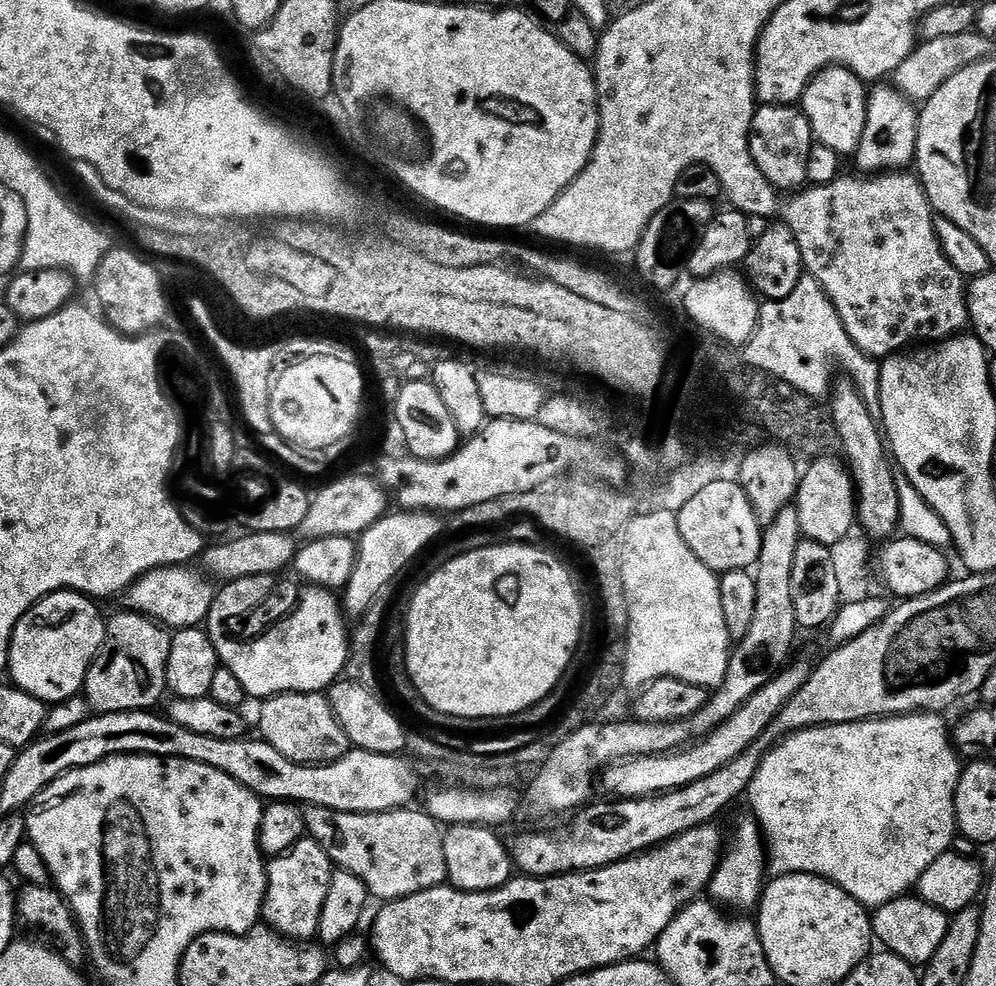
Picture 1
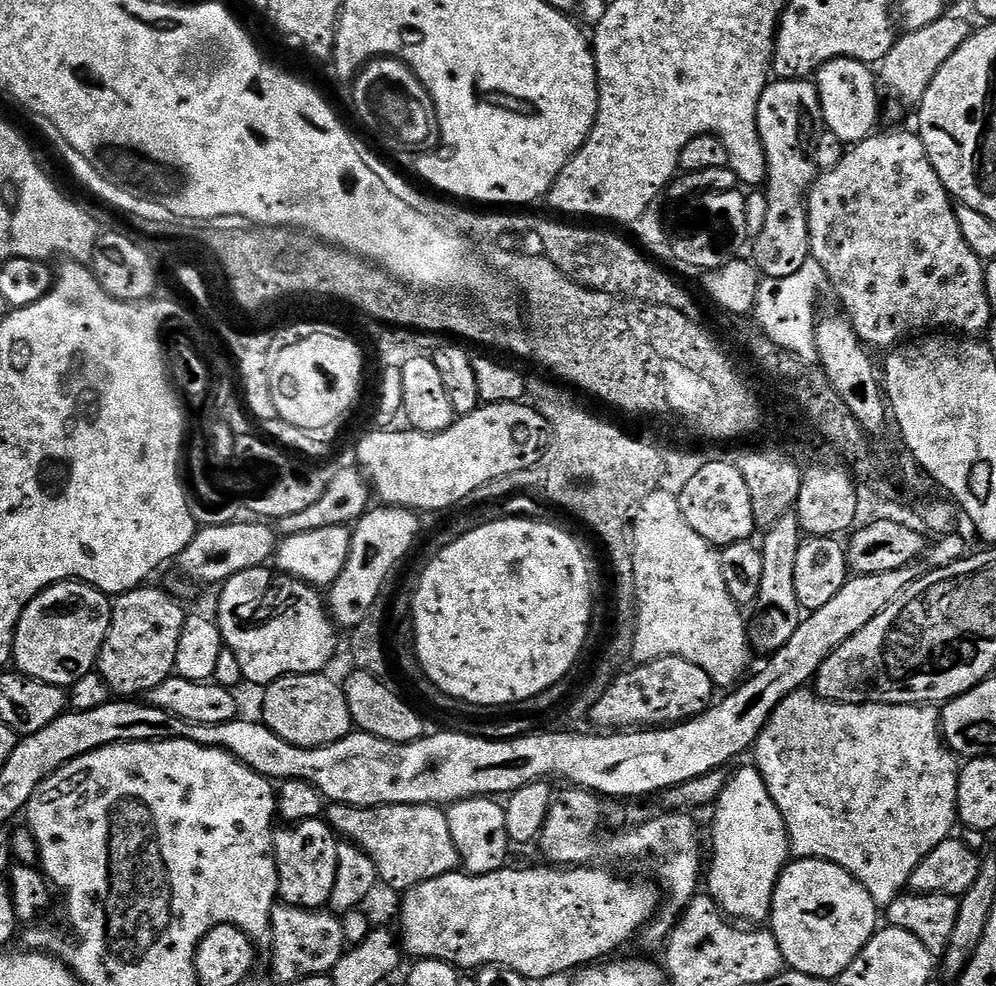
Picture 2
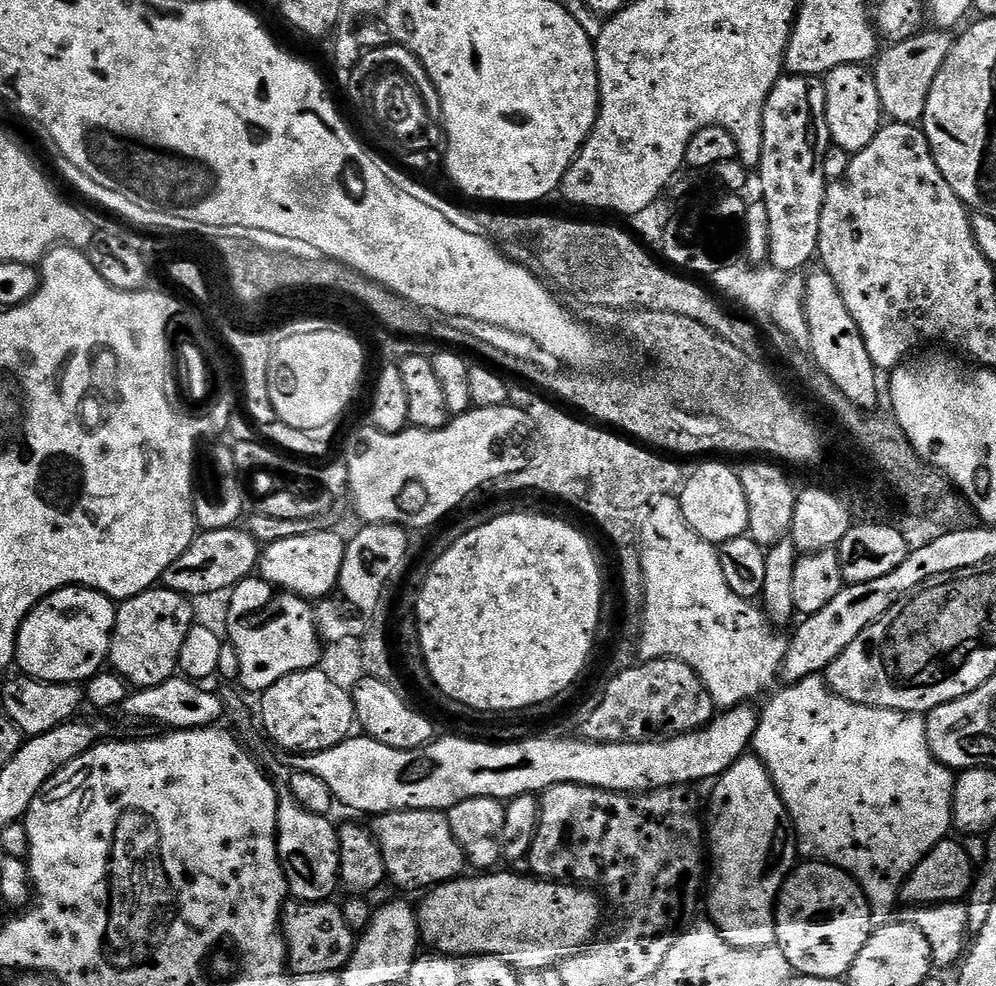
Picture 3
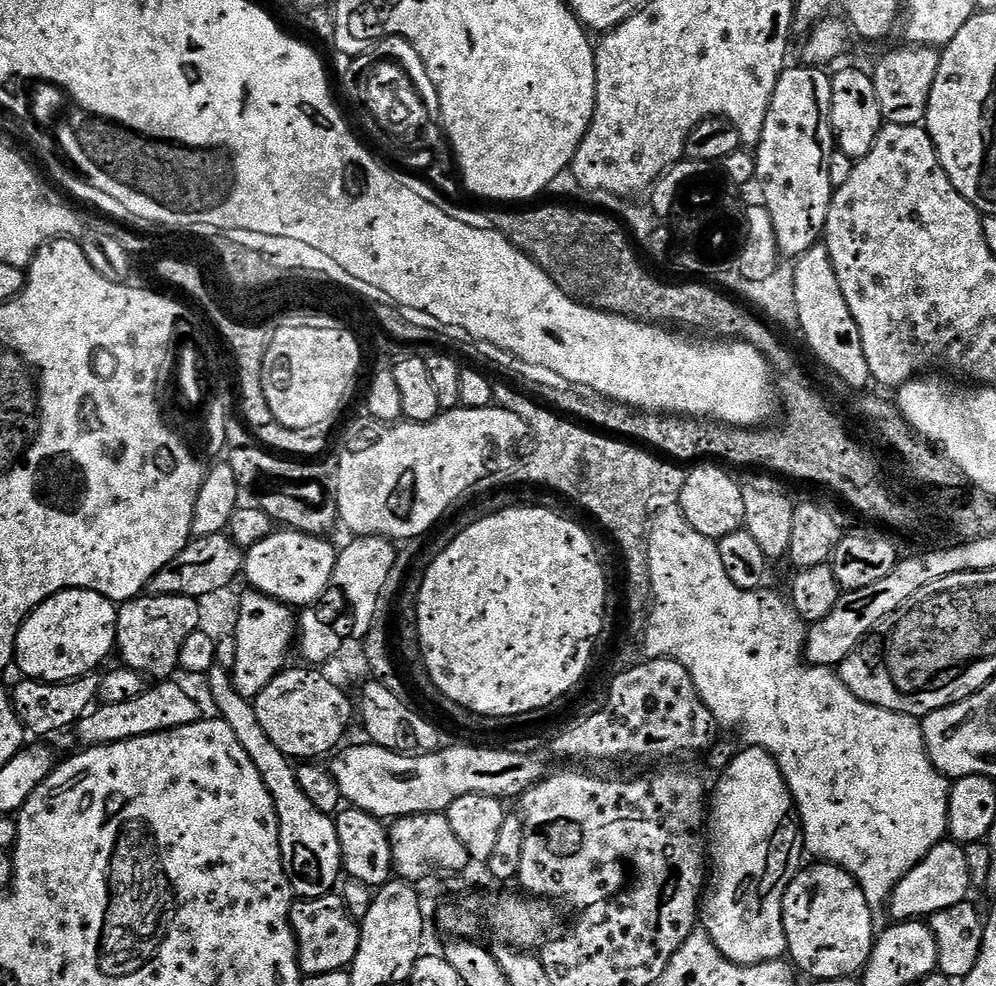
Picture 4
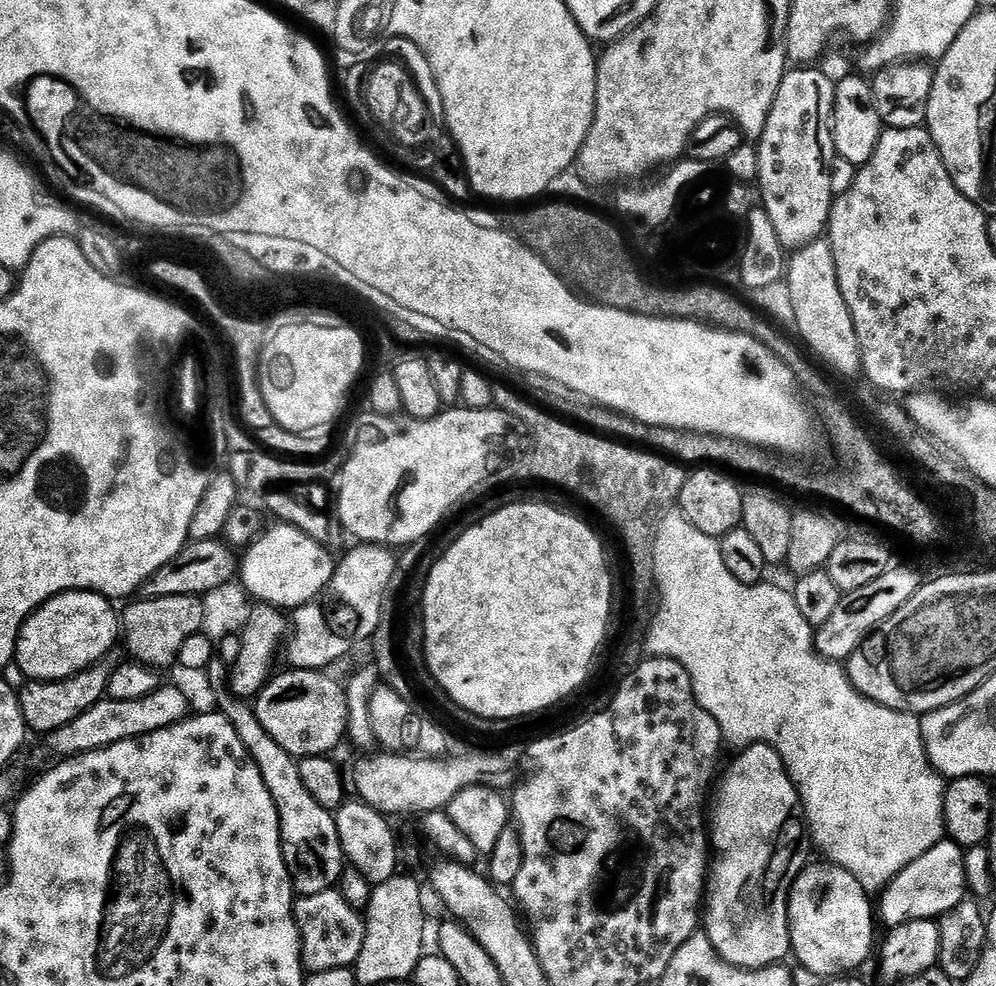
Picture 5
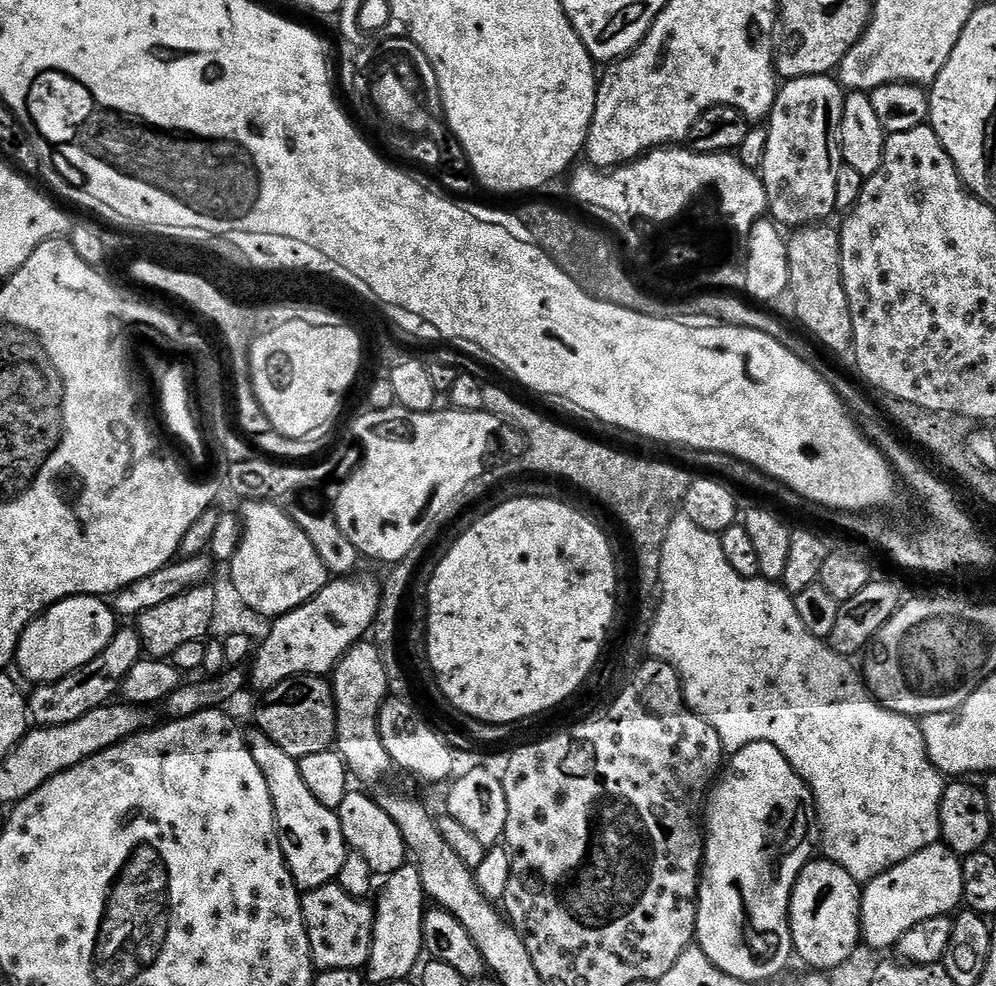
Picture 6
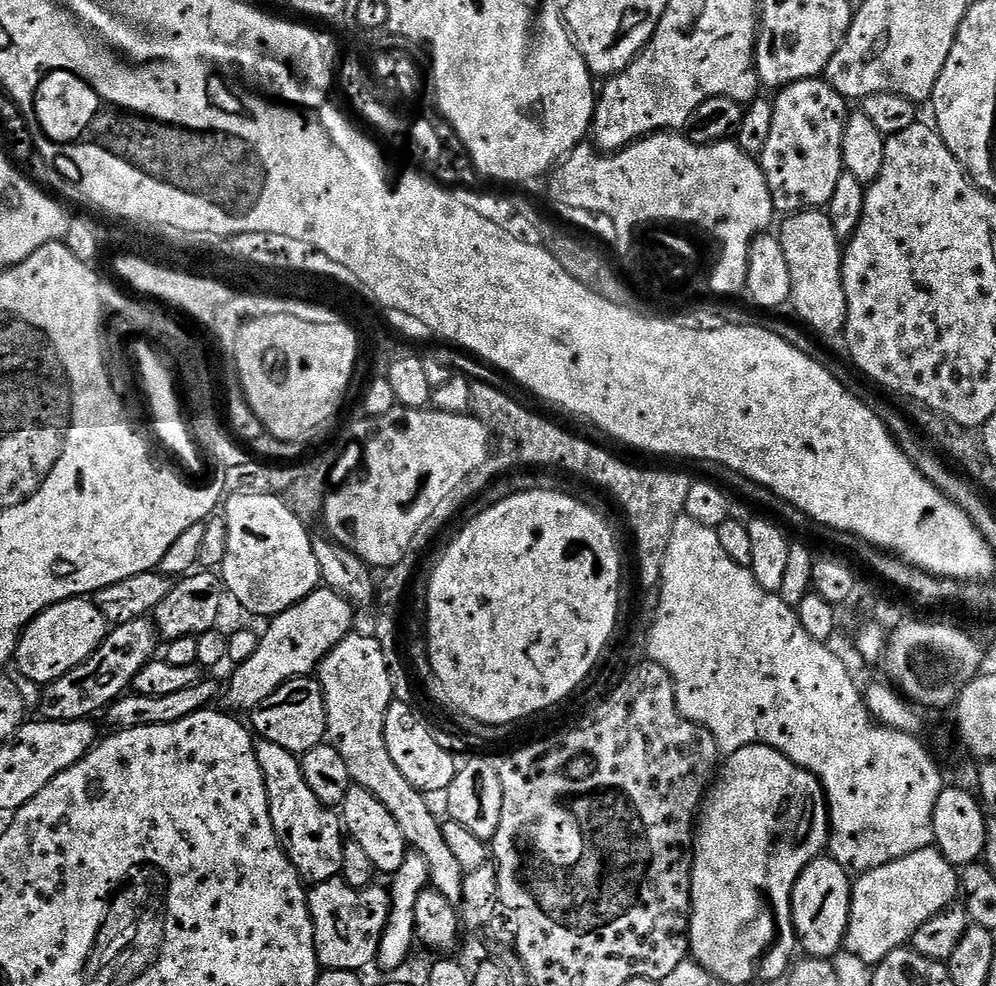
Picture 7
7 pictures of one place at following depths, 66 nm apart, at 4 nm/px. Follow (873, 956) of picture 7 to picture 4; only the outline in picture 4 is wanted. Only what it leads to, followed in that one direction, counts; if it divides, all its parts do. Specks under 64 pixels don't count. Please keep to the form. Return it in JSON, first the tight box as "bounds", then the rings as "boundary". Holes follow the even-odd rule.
{"bounds":[890,842,972,922],"boundary":[[[941,842],[938,846],[934,846],[934,850],[930,850],[930,854],[926,854],[926,858],[921,864],[914,866],[914,870],[910,870],[910,874],[906,874],[906,878],[897,882],[890,901],[890,916],[891,912],[893,916],[891,919],[896,922],[903,922],[930,918],[938,910],[946,910],[958,902],[969,899],[968,888],[971,889],[972,887],[971,874],[968,872],[967,858],[963,847],[955,842]]]}

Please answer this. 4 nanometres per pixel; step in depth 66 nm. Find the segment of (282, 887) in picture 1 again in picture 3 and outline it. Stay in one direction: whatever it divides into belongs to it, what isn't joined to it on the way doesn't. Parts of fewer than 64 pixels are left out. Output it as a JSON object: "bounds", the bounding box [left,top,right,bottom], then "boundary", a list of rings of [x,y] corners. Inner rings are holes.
{"bounds":[276,794,340,900],"boundary":[[[284,794],[279,797],[280,805],[278,806],[278,814],[276,815],[276,835],[278,837],[276,842],[276,849],[280,852],[280,864],[284,868],[284,877],[288,883],[288,891],[297,900],[326,900],[329,899],[333,894],[332,891],[338,888],[338,881],[340,878],[340,843],[336,837],[338,828],[334,823],[331,824],[331,819],[328,816],[319,816],[314,814],[310,810],[306,810],[300,805],[300,803],[292,797],[290,794]]]}

